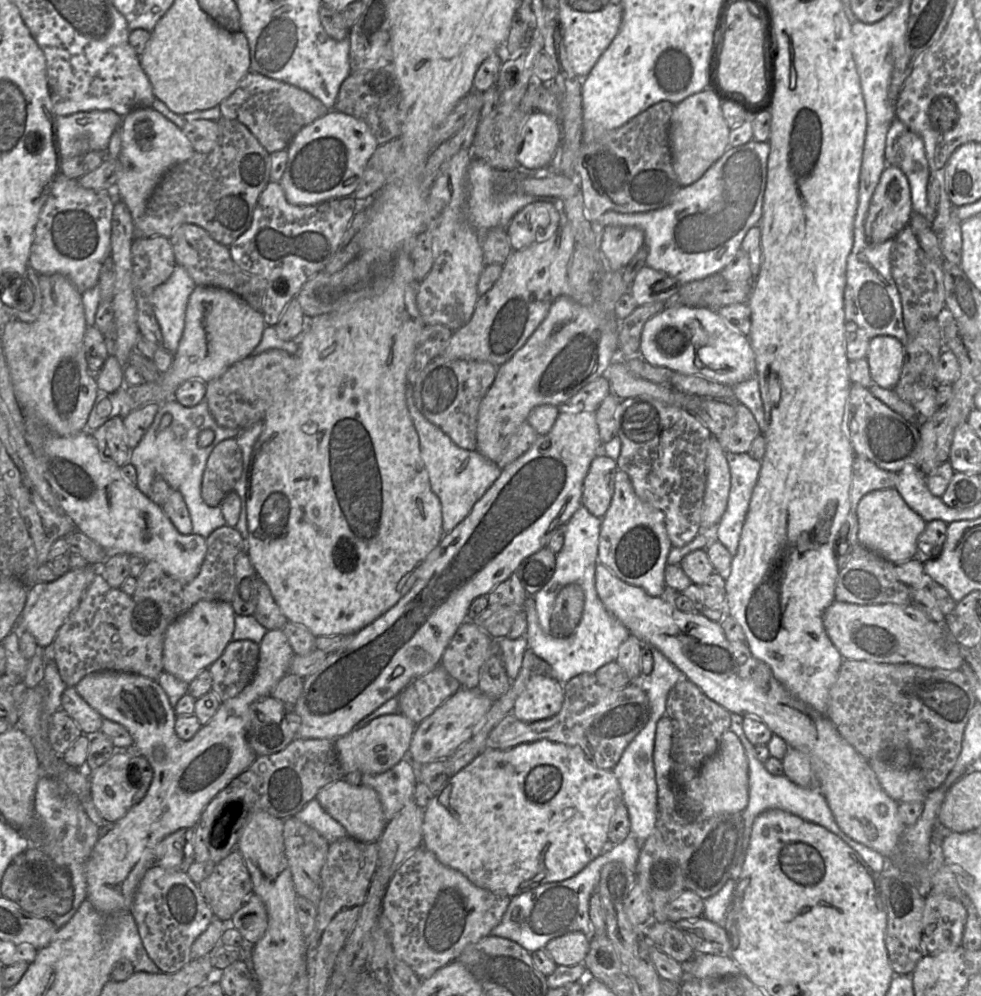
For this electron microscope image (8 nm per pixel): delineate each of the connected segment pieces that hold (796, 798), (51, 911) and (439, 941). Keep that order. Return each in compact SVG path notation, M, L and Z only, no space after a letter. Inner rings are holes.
M731 714L731 724L729 730L734 732L740 739L743 748L745 750L745 755L748 760L748 789L749 789L749 799L748 804L745 809L741 812L741 816L744 821L744 836L742 844L742 853L738 857L737 863L732 870L731 879L737 879L739 876L744 860L745 852L749 845L750 834L752 830L752 825L755 818L762 812L770 809L779 809L785 812L791 813L795 816L802 818L808 822L818 824L833 834L840 837L848 846L850 846L862 860L869 866L869 868L875 873L879 874L883 868L886 867L887 862L893 862L886 860L878 852L854 841L849 836L847 836L837 825L833 814L827 804L827 801L821 791L817 788L803 788L793 782L791 782L786 776L773 776L764 767L764 763L757 761L754 755L754 749L757 746L753 746L751 742L747 739L743 730L743 717L739 714Z
M23 852L6 869L1 884L1 896L38 917L52 919L70 911L74 891L70 875L65 869L57 865L48 868L35 867L26 860Z
M421 845L403 860L390 879L382 899L379 923L389 934L395 955L400 960L407 963L418 977L423 980L432 976L438 969L442 968L452 960L457 959L467 945L475 943L481 938L490 935L491 930L500 923L510 903L510 899L511 897L507 895L495 894L489 890L477 887L461 872L442 864L431 851Z

